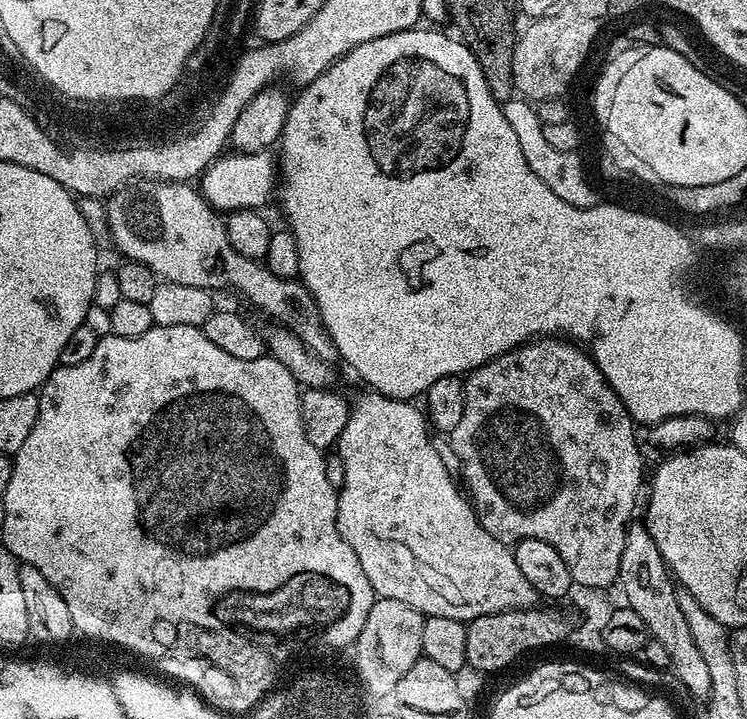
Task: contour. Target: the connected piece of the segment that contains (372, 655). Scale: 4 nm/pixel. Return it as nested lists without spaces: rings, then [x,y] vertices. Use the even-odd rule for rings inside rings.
[[[379,597],[372,604],[357,638],[360,641],[357,647],[360,652],[360,674],[372,692],[386,692],[392,682],[398,682],[402,674],[406,674],[414,662],[421,659],[421,630],[424,621],[423,613],[398,599]]]

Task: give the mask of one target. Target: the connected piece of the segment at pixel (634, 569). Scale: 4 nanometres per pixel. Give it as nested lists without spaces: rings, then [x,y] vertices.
[[[636,522],[628,529],[628,537],[620,559],[619,587],[624,587],[627,607],[632,608],[646,622],[651,639],[662,642],[670,654],[671,675],[680,679],[680,684],[700,702],[707,701],[710,694],[710,674],[706,662],[694,646],[694,638],[690,634],[690,626],[686,626],[686,618],[682,618],[682,606],[678,606],[677,585],[668,571],[667,564],[660,556],[658,546],[650,538],[647,527]]]

